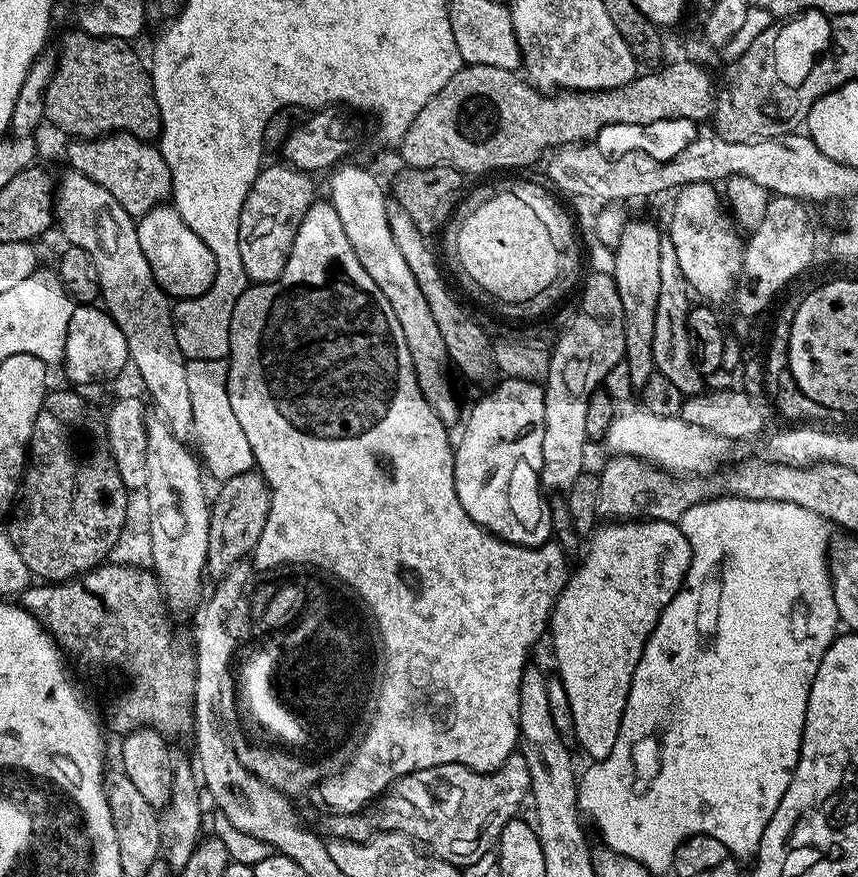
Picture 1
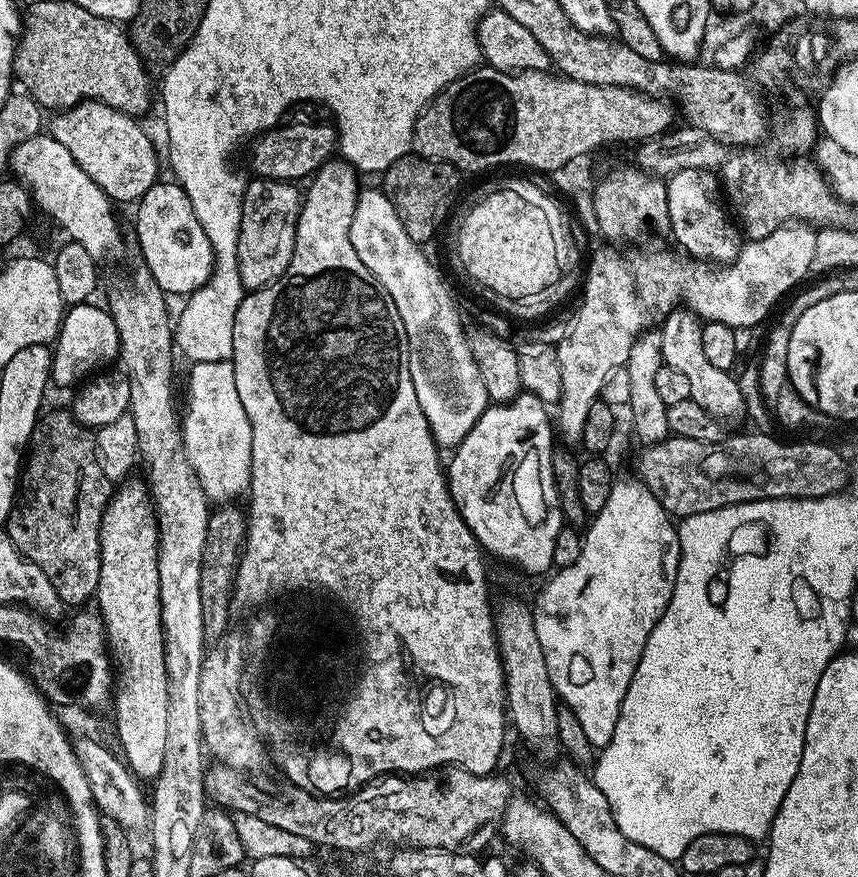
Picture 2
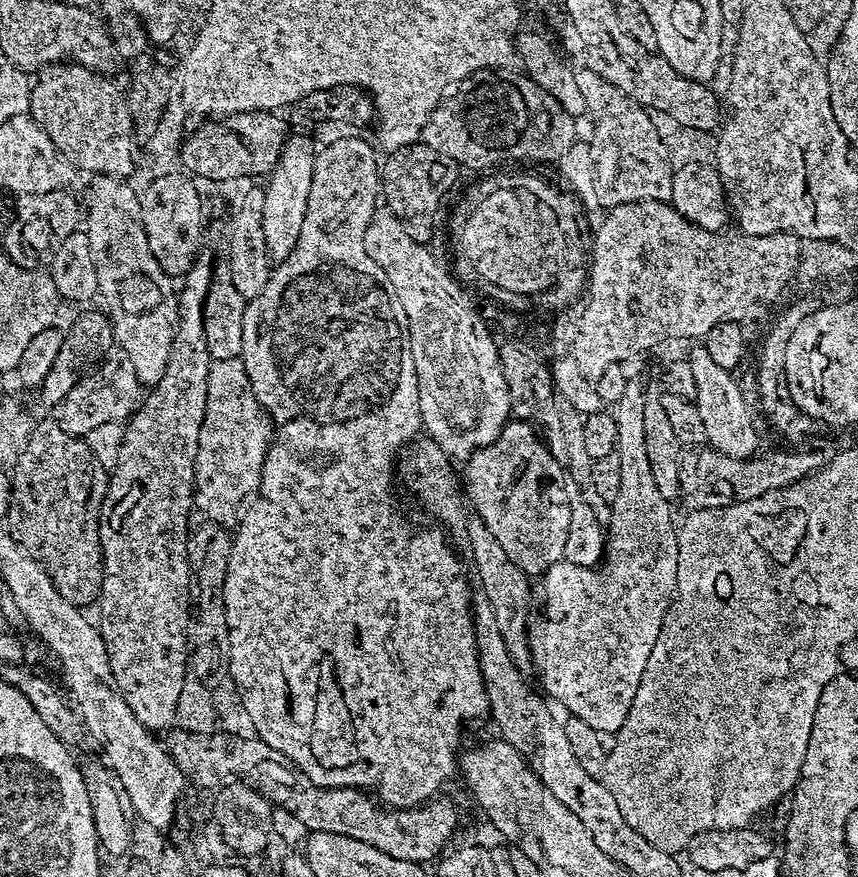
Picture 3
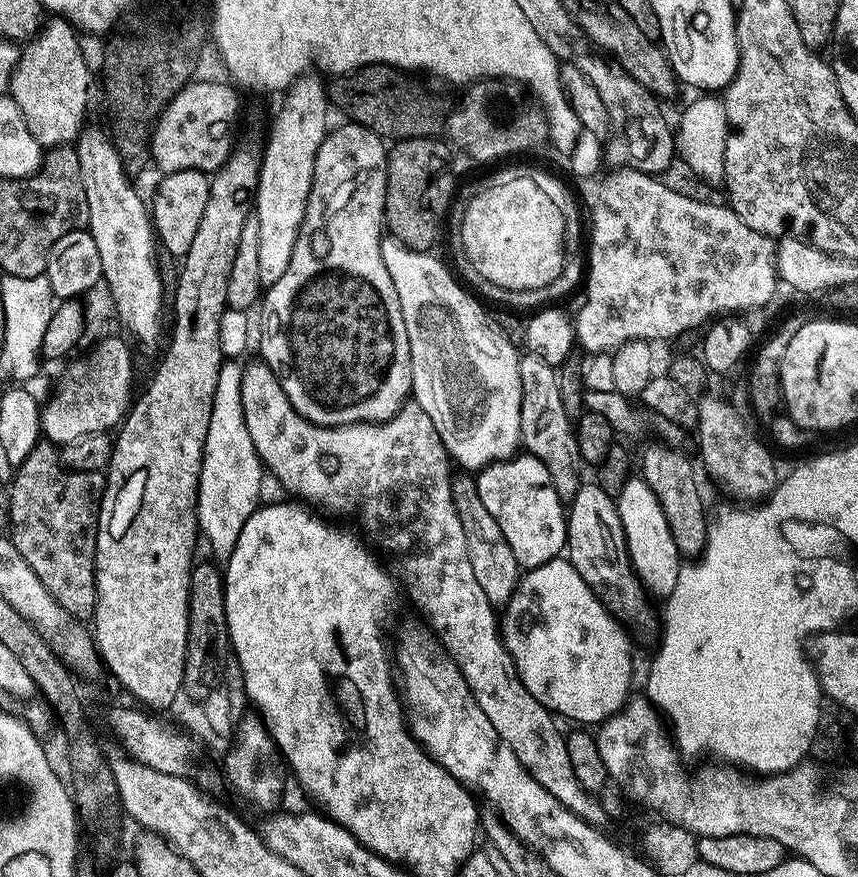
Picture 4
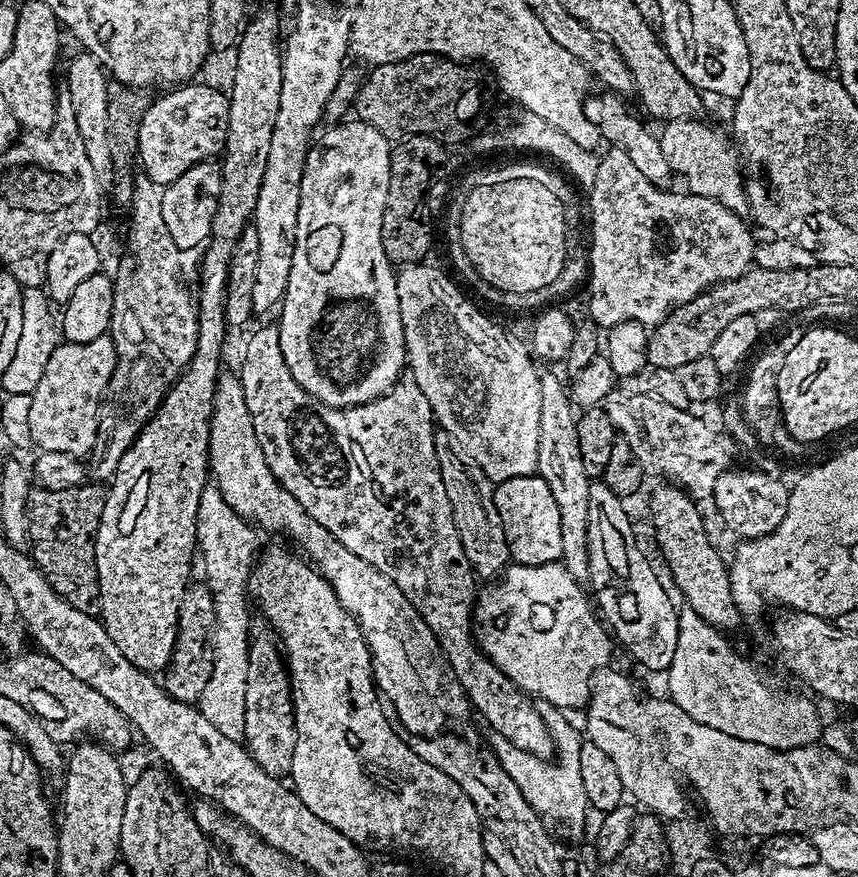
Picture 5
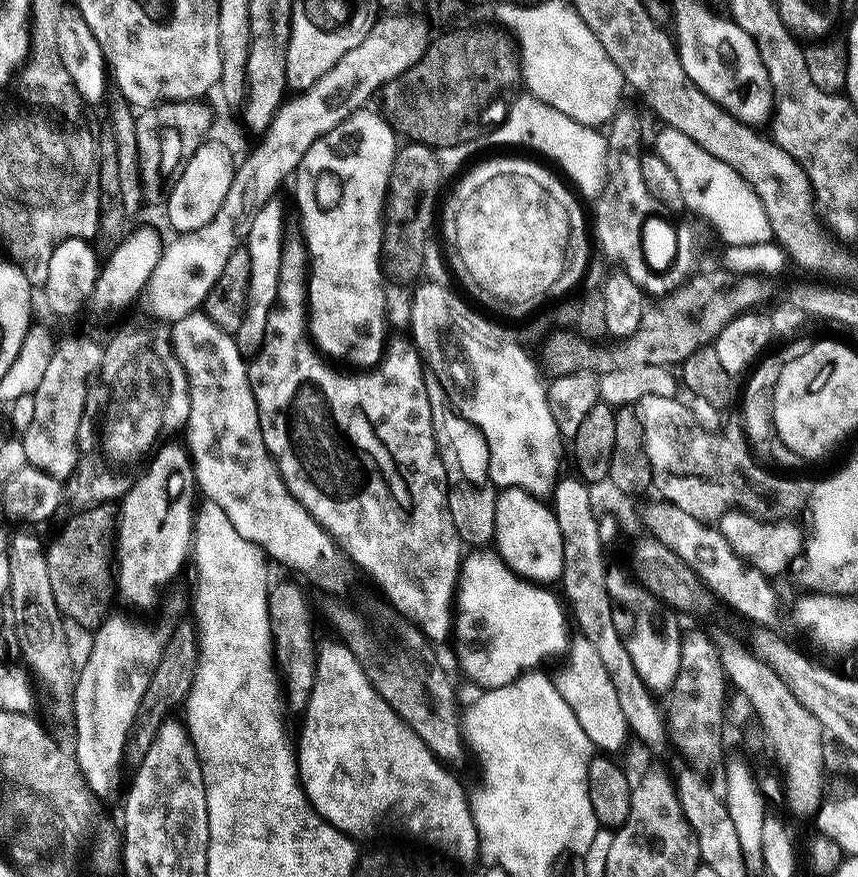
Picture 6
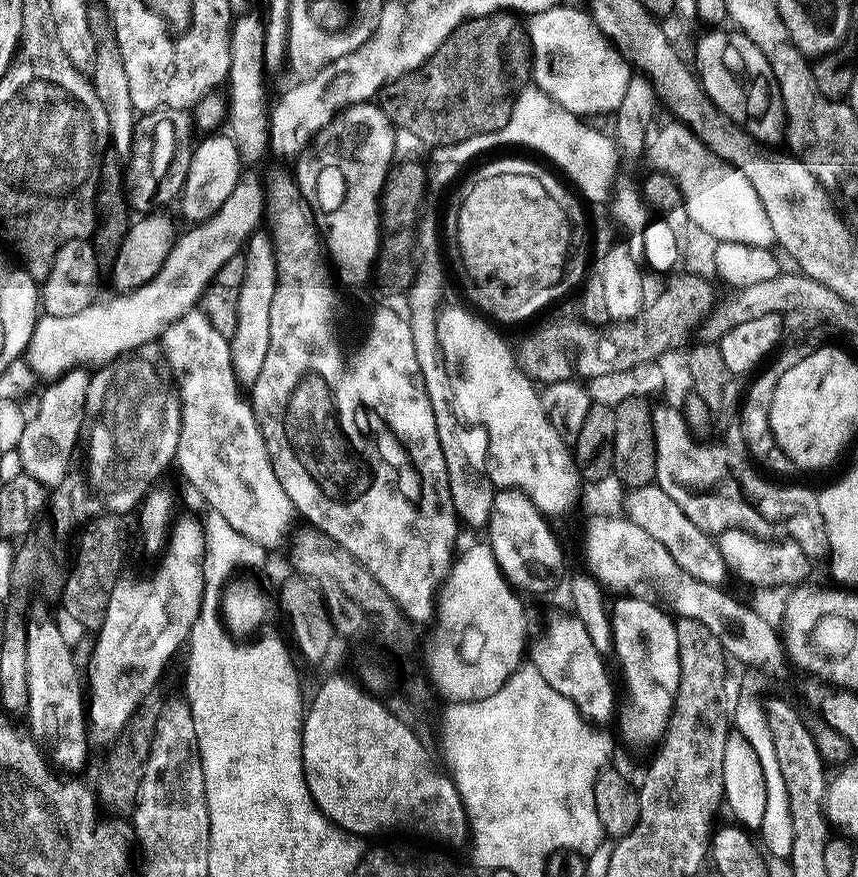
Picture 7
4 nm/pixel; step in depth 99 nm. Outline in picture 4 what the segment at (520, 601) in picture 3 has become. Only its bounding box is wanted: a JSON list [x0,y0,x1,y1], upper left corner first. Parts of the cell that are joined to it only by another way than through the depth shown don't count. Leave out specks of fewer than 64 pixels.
[452,475,522,606]

